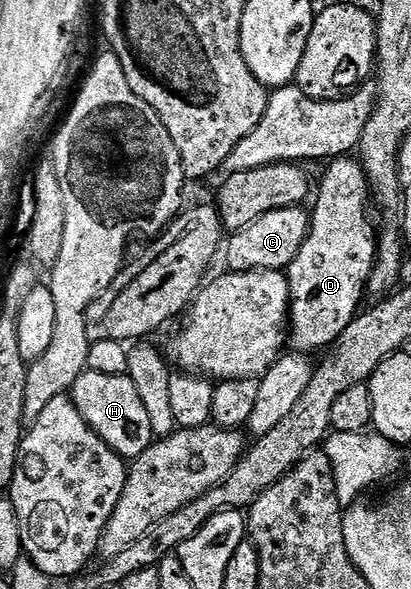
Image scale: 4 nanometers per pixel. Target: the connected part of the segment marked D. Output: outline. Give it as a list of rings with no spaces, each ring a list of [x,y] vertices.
[[[335,158],[325,168],[322,185],[317,185],[312,200],[314,208],[304,246],[300,246],[300,254],[296,254],[288,269],[288,344],[298,354],[329,349],[354,321],[363,307],[362,296],[367,295],[366,284],[378,249],[376,227],[370,221],[372,193],[361,163],[354,158]]]

